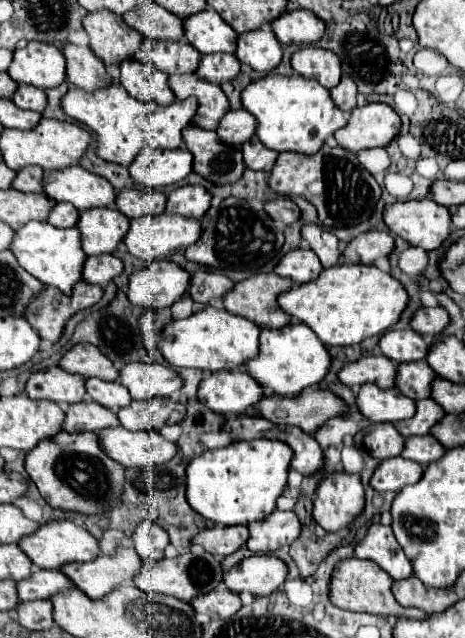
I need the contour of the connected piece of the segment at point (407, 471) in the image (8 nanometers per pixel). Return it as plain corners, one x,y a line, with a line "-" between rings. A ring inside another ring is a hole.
396,456
396,458
388,458
382,460
380,466
376,468
370,486
376,492
400,492
404,486
414,484
422,478
424,468
418,462
410,462
408,458

